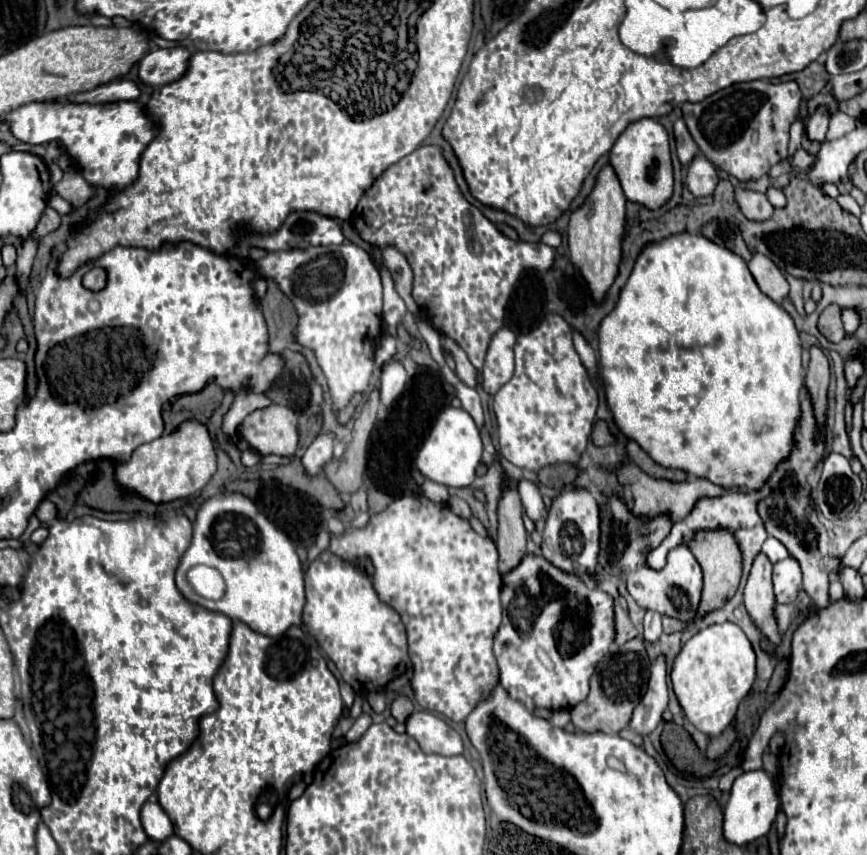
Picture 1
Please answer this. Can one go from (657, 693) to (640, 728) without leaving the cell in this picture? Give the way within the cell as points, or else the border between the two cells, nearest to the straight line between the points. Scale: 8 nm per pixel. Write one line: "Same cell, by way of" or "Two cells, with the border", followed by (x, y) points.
Same cell, by way of (643, 729)

